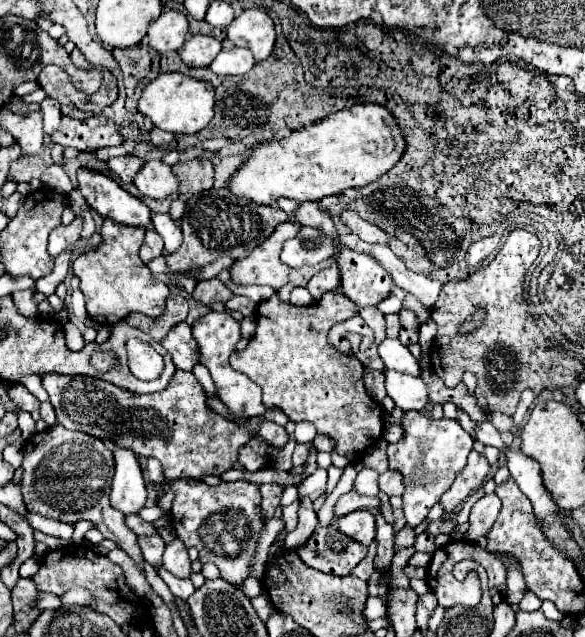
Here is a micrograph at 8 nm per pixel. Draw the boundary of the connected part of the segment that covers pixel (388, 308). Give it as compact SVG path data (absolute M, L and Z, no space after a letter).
M390 294L382 304L378 304L378 308L382 308L382 312L400 312L402 298L398 298L396 294Z

